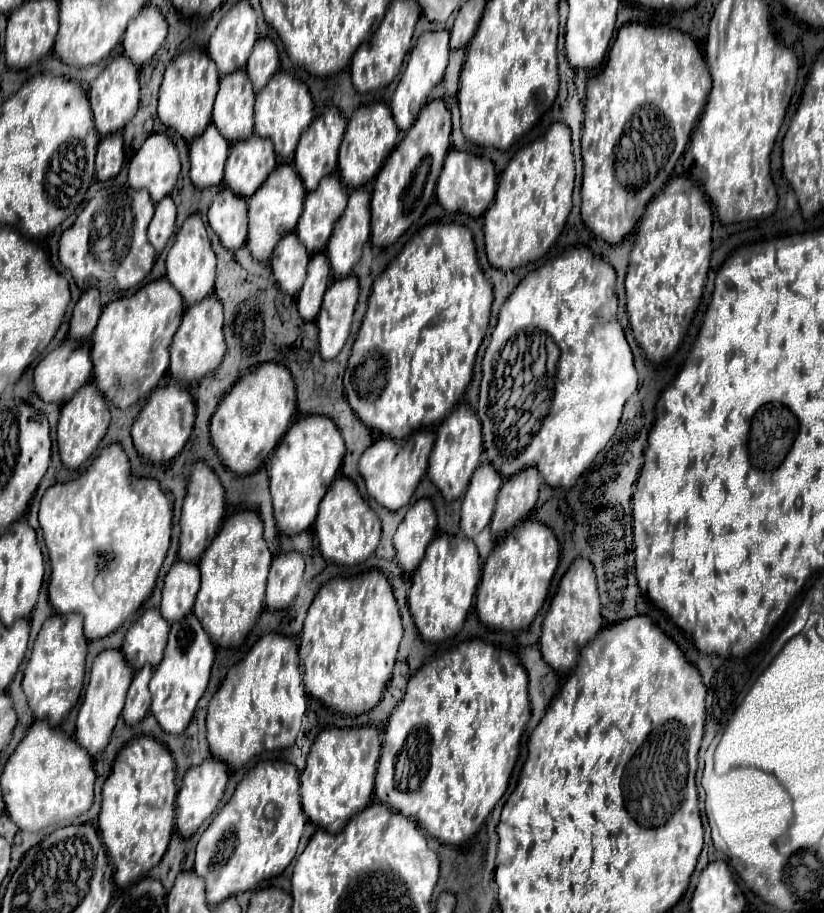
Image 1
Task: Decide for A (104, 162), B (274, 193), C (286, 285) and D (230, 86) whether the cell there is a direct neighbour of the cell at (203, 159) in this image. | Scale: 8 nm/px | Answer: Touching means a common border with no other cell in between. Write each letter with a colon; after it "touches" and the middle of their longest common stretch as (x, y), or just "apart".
A: apart
B: apart
C: apart
D: touches (221, 132)

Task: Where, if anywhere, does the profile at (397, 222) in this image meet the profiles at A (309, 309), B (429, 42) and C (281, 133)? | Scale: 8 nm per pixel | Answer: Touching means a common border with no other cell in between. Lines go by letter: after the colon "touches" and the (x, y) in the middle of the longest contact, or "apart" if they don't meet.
A: apart
B: touches (415, 117)
C: apart

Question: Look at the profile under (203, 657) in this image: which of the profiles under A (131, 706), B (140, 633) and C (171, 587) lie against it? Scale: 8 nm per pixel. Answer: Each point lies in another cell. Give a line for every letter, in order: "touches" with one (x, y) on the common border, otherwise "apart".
A: touches (149, 690)
B: touches (164, 646)
C: touches (181, 617)

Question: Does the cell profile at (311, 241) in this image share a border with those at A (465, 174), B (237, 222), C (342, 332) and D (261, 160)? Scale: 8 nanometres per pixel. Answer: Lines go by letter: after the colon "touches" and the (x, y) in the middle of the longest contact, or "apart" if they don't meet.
A: apart
B: apart
C: apart
D: apart

